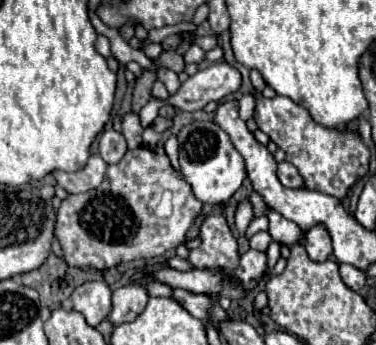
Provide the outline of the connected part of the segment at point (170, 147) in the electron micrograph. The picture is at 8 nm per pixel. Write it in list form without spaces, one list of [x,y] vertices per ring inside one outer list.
[[[171,134],[169,138],[167,138],[167,142],[165,142],[165,152],[167,152],[167,156],[169,156],[169,160],[171,160],[171,164],[175,166],[175,170],[179,168],[179,160],[177,160],[177,136],[175,134]]]

